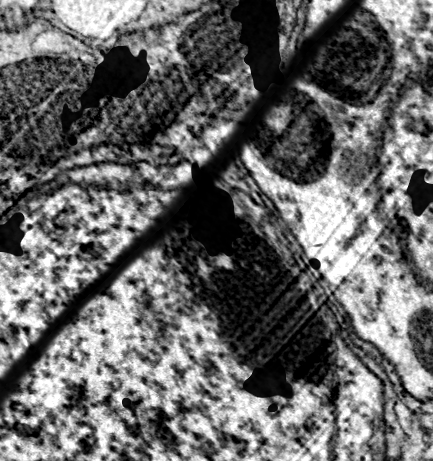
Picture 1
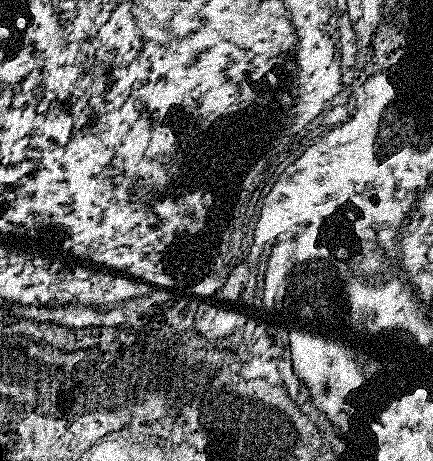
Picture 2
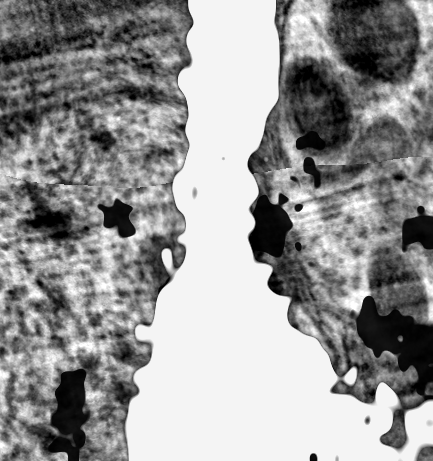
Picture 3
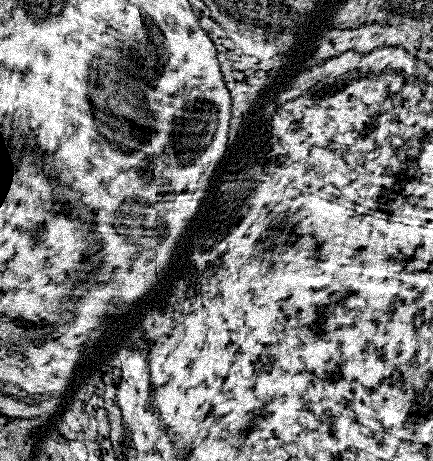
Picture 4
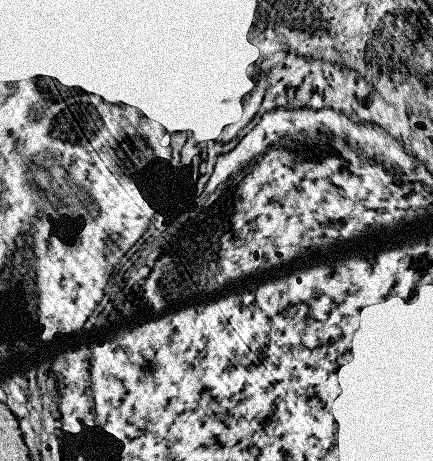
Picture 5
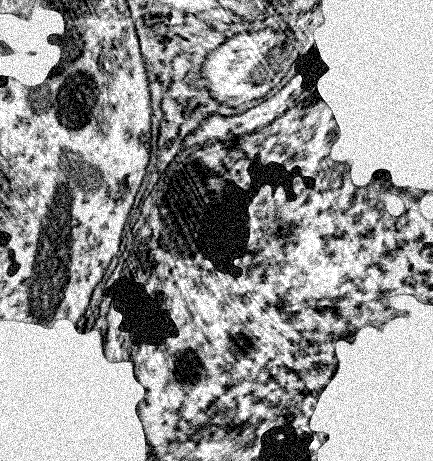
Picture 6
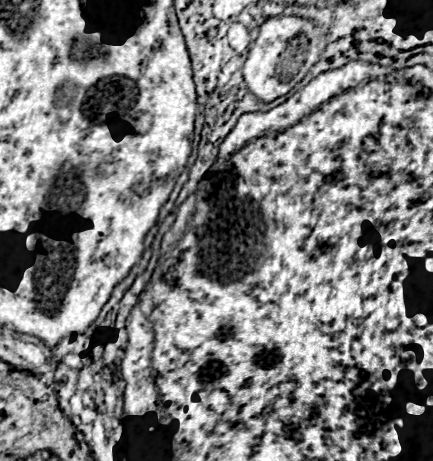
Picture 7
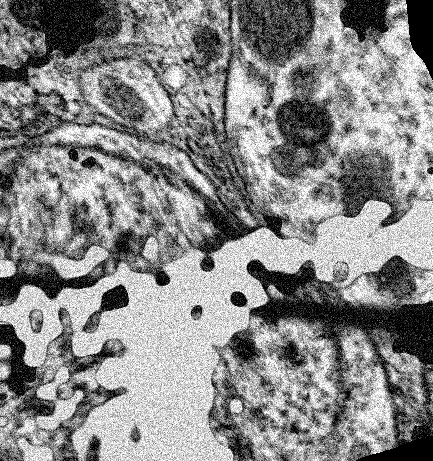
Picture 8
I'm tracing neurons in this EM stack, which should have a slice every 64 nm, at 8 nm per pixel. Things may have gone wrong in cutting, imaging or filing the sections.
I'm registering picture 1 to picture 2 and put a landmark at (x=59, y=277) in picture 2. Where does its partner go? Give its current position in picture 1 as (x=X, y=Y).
(x=103, y=205)

